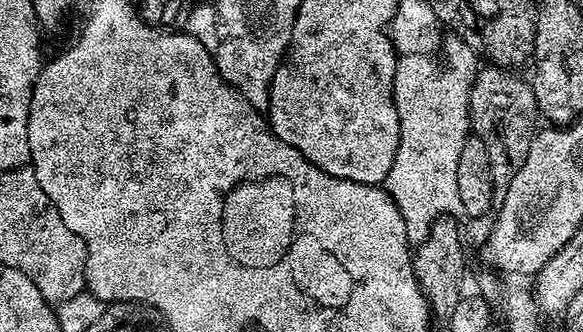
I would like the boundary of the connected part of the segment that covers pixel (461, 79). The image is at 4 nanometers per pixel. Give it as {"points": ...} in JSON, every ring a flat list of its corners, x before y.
{"points":[[404,54,397,59,392,100,398,110,398,154,386,181,386,191,398,206,409,245,427,240,432,223,441,216,460,212,458,154,470,135,468,99,478,63,472,56,443,72,428,54]]}

